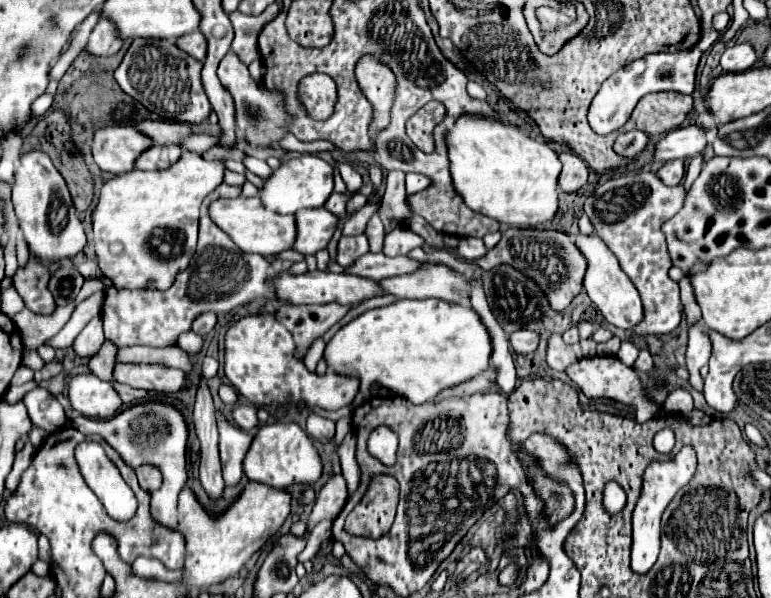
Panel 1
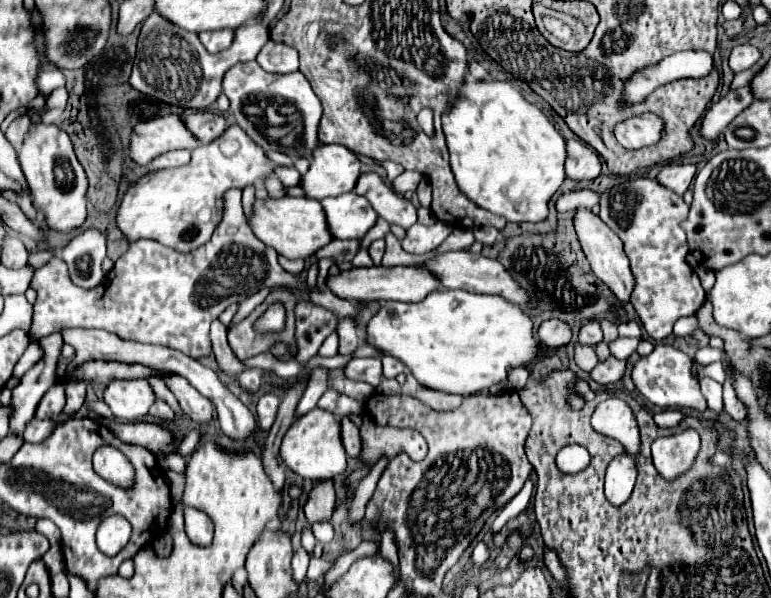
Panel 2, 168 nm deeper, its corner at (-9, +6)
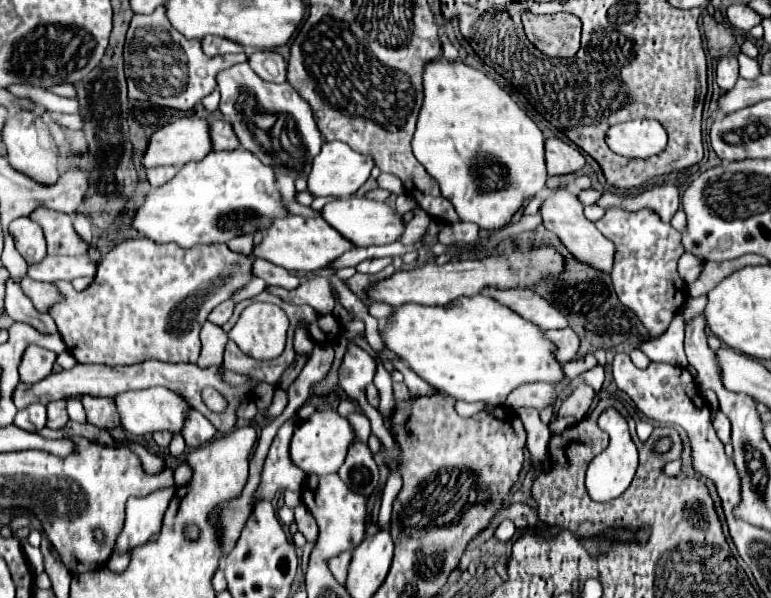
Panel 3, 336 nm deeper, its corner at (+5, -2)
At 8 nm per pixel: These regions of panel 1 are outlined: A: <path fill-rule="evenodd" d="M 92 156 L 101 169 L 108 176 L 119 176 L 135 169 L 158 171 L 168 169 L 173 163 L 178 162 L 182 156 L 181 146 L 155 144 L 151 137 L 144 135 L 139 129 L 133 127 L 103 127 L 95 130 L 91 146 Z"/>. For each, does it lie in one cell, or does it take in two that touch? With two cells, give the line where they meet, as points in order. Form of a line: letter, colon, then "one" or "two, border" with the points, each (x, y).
A: two, border (155, 144), (152, 144), (136, 159), (134, 162), (135, 167)

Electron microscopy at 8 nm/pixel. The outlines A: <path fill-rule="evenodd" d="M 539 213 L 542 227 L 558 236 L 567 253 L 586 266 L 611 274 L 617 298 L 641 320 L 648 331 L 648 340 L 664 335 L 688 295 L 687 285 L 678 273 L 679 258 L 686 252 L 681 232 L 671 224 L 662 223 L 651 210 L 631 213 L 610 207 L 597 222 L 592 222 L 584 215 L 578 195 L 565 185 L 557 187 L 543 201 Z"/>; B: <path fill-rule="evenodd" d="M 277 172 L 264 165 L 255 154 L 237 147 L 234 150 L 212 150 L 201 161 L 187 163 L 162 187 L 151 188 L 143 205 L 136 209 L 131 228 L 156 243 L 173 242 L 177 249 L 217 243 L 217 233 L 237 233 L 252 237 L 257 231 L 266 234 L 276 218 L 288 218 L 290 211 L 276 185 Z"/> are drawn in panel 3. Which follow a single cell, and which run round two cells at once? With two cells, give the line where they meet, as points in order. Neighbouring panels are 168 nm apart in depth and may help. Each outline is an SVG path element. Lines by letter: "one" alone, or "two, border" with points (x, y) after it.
A: two, border (595, 222), (596, 228), (613, 246), (611, 273)
B: one

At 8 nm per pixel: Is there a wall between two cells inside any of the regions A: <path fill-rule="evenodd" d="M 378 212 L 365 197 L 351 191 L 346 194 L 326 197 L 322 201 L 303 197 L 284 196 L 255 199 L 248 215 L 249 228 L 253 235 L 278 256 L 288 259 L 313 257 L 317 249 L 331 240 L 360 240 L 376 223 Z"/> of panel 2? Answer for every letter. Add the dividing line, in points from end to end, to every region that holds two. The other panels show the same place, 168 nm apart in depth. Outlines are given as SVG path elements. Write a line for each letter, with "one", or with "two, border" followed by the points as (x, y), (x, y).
A: two, border (320, 202), (323, 217), (326, 221), (327, 232), (332, 239)

